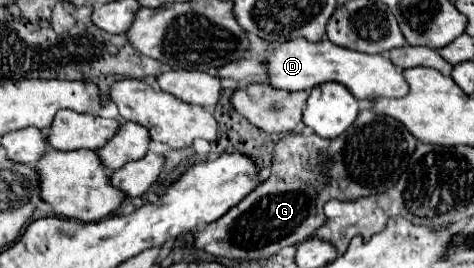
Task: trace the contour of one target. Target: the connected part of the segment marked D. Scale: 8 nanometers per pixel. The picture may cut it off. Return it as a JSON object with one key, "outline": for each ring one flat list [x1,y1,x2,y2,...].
{"outline":[[303,38,273,44,273,54,267,58,269,84,283,90,307,90,323,82,339,82,357,100,373,102,377,98,403,98,409,92,409,86,403,78,403,72,389,60,379,54,355,52,349,48,335,46,329,40,321,42,303,42]]}

